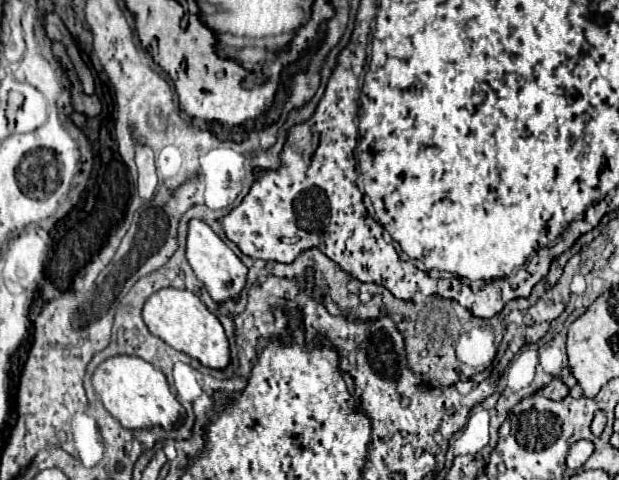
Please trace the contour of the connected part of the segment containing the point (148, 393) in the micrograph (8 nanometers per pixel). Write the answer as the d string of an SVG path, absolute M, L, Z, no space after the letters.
M114 355L102 361L92 375L92 387L100 395L106 411L116 417L126 429L148 429L160 425L170 431L178 425L178 421L184 419L184 407L170 391L164 373L140 357Z

